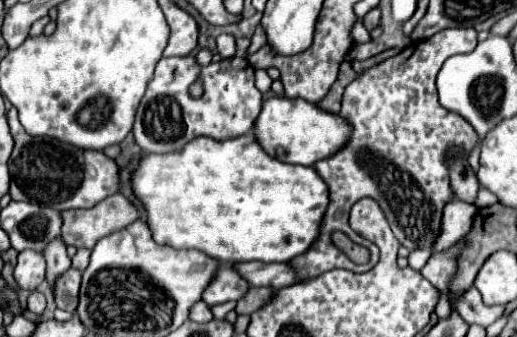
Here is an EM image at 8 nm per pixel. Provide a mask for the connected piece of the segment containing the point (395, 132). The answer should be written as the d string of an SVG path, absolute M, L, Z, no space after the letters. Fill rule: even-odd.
M472 27L442 29L434 37L412 43L398 55L358 73L358 77L346 87L340 109L342 117L352 121L354 137L342 151L314 165L330 189L330 205L318 241L304 255L290 261L294 269L288 267L288 263L236 263L236 271L250 285L282 289L302 281L300 277L306 281L338 267L354 273L370 271L378 263L378 247L350 229L346 213L346 207L352 207L362 197L372 197L380 203L396 239L408 251L434 247L442 231L444 205L454 197L450 189L448 151L458 147L468 157L470 151L480 143L476 129L464 117L438 103L436 75L448 57L474 49L478 43L476 35L476 29ZM332 231L344 231L354 243L368 247L370 261L366 265L352 263L338 247L332 247Z

